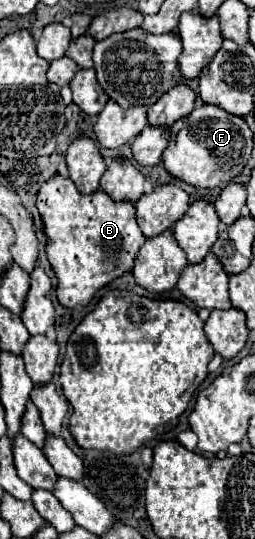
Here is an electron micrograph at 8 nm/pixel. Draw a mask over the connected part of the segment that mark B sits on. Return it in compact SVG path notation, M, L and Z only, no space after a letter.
M59 174L41 186L37 210L47 236L47 260L59 280L57 300L65 308L87 306L103 286L133 270L137 252L147 240L137 226L133 204L115 204L101 190L83 196L71 178Z

